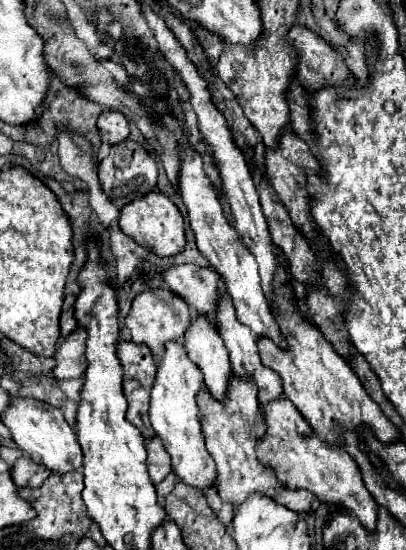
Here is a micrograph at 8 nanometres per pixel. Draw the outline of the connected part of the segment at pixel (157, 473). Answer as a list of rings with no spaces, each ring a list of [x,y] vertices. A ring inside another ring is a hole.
[[[152,438],[148,444],[146,444],[146,450],[148,450],[148,472],[150,472],[150,478],[154,484],[160,484],[168,472],[172,470],[170,468],[170,456],[166,452],[166,448],[162,448],[162,442],[156,438]]]

